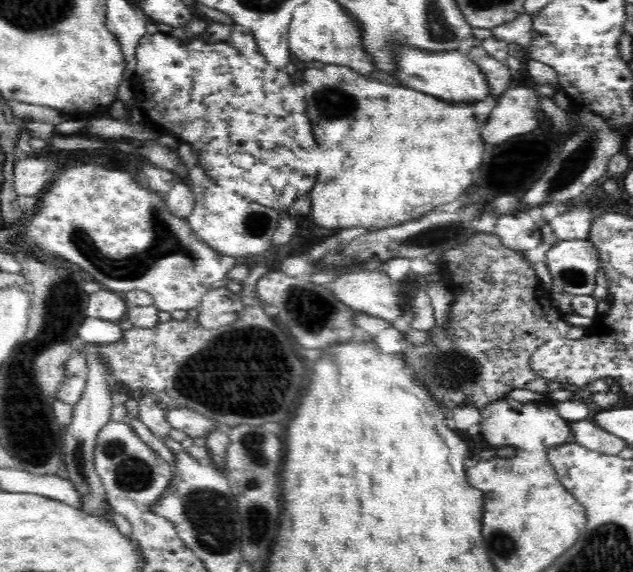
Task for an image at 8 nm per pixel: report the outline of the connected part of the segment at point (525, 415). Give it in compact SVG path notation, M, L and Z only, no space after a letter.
M506 397L496 402L486 404L479 410L482 420L480 421L480 432L486 442L494 446L514 446L518 450L550 450L560 444L570 442L572 429L570 421L562 418L556 408L550 408L554 403L544 404L522 404L513 398Z

